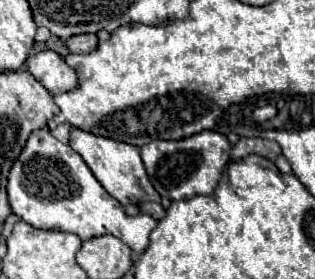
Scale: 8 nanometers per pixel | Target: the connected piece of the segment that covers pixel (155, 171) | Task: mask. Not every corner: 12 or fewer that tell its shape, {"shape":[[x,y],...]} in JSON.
{"shape":[[202,131],[140,151],[168,199],[212,195],[230,161],[226,135]]}

